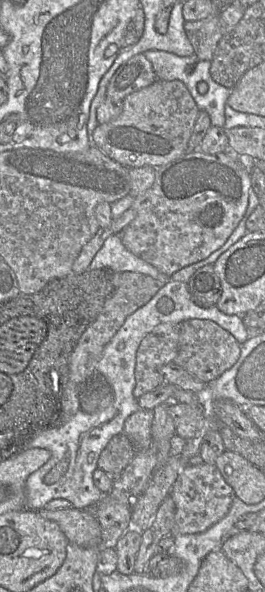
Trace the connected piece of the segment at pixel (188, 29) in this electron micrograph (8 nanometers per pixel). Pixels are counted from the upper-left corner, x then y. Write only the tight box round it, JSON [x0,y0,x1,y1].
[184,16,224,61]

